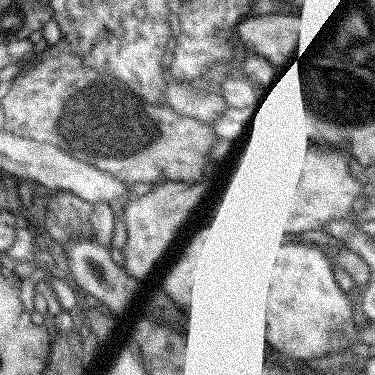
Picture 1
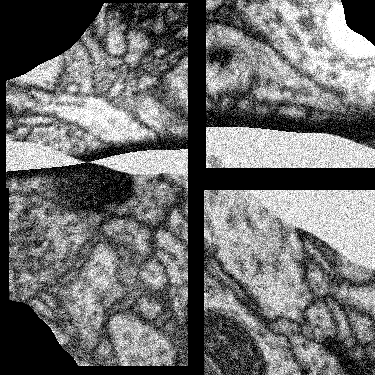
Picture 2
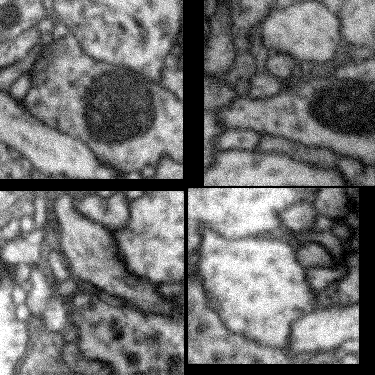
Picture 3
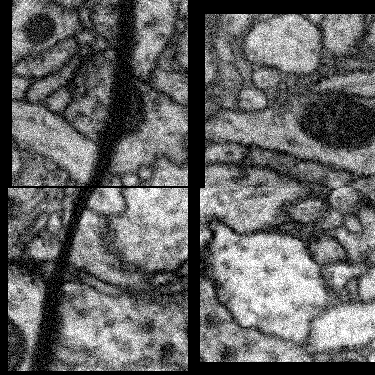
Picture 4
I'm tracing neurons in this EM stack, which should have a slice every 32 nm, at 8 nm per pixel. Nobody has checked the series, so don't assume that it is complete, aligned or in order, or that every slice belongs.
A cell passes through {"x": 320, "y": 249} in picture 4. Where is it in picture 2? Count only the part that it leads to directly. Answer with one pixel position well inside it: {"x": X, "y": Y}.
{"x": 354, "y": 270}

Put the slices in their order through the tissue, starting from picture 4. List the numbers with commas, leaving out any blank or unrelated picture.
4, 3, 2, 1

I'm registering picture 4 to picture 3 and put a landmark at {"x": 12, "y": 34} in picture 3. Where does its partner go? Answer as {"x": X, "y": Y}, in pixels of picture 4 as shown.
{"x": 46, "y": 45}

